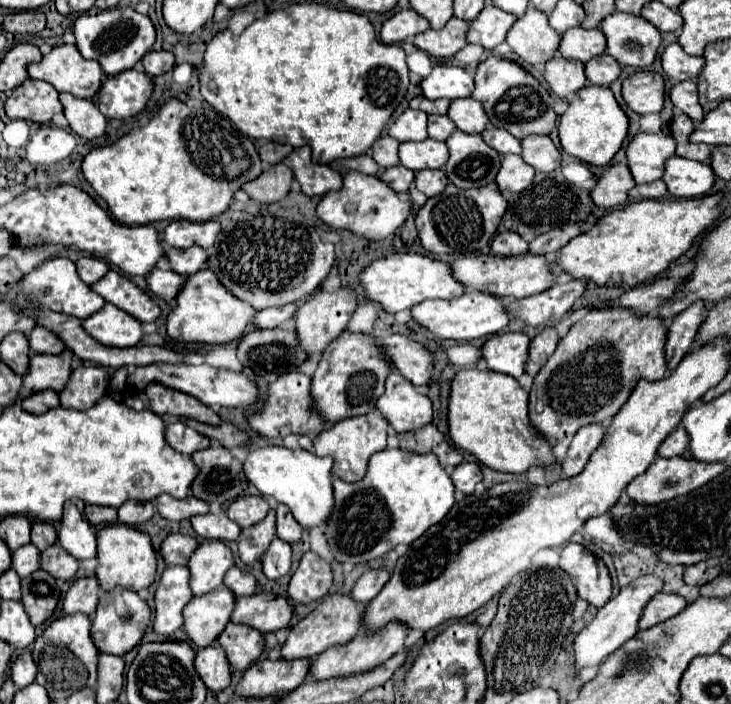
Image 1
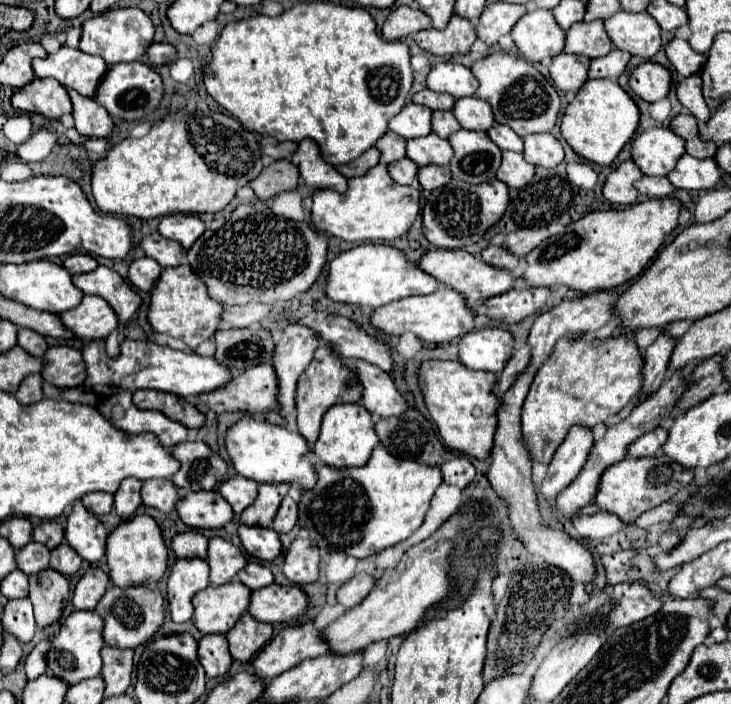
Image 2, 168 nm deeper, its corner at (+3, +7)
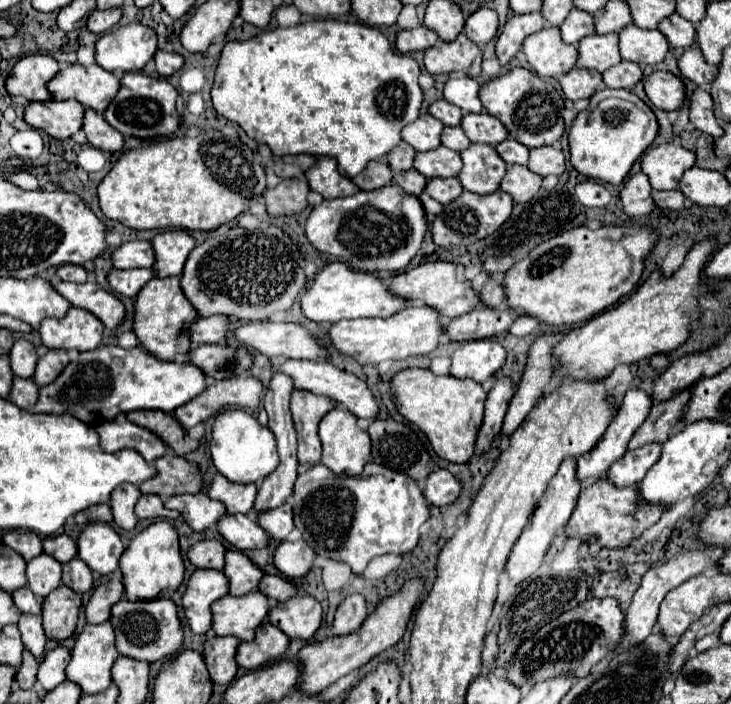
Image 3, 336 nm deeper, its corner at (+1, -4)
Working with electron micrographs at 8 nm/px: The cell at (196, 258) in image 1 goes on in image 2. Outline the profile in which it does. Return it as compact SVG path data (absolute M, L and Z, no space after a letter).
M150 233L146 235L138 247L144 251L144 255L156 259L162 267L176 267L178 265L178 257L182 255L180 245L176 245L174 241L166 241L164 237L160 237L160 233Z

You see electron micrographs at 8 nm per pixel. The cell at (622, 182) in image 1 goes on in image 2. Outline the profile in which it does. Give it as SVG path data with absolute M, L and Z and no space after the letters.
M632 159L620 163L604 183L604 197L616 205L632 205L638 201L638 191L634 183L642 179L642 171Z

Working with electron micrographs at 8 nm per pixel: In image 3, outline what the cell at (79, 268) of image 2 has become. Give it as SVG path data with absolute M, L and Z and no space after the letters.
M74 264L60 266L56 276L64 282L86 282L88 280L88 272L84 270L84 266L74 266Z

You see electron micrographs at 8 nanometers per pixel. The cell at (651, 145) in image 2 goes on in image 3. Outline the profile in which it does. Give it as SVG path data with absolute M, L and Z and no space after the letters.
M660 144L642 158L642 172L650 178L654 190L674 190L682 174L694 166L694 152L680 144Z

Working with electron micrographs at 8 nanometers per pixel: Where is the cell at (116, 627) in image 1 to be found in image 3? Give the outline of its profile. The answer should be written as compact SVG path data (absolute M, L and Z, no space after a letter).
M122 598L110 614L110 622L116 632L116 648L122 656L134 660L162 660L174 654L182 644L182 628L178 620L178 608L168 598L154 598L154 600L136 600L130 602Z

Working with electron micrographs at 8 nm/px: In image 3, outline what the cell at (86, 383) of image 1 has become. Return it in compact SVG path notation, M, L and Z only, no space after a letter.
M46 350L46 354L42 354L38 360L34 382L38 386L50 384L52 380L56 380L60 376L60 372L62 372L62 368L66 368L66 364L68 364L66 350Z

